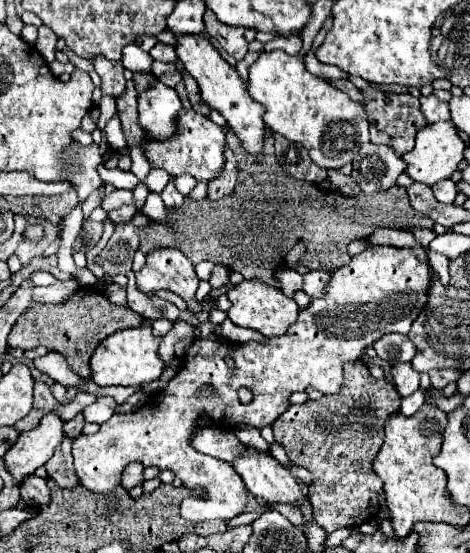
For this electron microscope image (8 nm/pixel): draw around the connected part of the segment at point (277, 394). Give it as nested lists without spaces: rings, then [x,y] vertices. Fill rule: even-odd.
[[[369,246],[361,254],[353,256],[349,264],[337,268],[331,272],[331,280],[325,286],[325,294],[321,298],[313,298],[307,308],[299,312],[297,322],[283,334],[267,338],[265,342],[249,340],[243,344],[231,344],[223,338],[207,340],[197,338],[189,346],[189,350],[183,356],[183,366],[175,374],[175,378],[167,384],[165,390],[151,394],[147,402],[129,414],[115,414],[111,420],[107,420],[97,434],[81,434],[73,442],[73,460],[75,460],[75,474],[79,478],[79,484],[85,486],[89,492],[103,496],[105,508],[109,514],[117,512],[119,504],[113,502],[113,490],[121,484],[121,472],[129,462],[141,462],[143,466],[159,466],[161,470],[171,470],[185,488],[205,490],[207,498],[191,496],[181,502],[181,516],[191,522],[203,522],[203,520],[231,520],[237,514],[245,512],[247,504],[247,492],[243,480],[237,476],[235,468],[223,460],[213,460],[207,454],[201,454],[193,448],[191,438],[199,430],[199,420],[213,420],[223,428],[237,428],[241,424],[247,426],[265,426],[273,424],[287,408],[289,408],[289,396],[293,392],[303,392],[305,388],[313,386],[321,394],[339,394],[343,386],[343,364],[345,362],[359,362],[365,354],[367,346],[373,346],[379,336],[389,332],[401,332],[407,334],[415,316],[423,310],[425,298],[427,298],[427,280],[429,270],[425,264],[419,264],[415,252],[401,250],[401,248],[385,248],[385,246]],[[225,356],[231,356],[235,362],[235,372],[231,372],[225,364]],[[201,384],[211,384],[215,390],[219,390],[219,396],[197,396],[197,390]],[[239,386],[245,386],[253,392],[253,400],[249,404],[239,402],[237,390]]]

